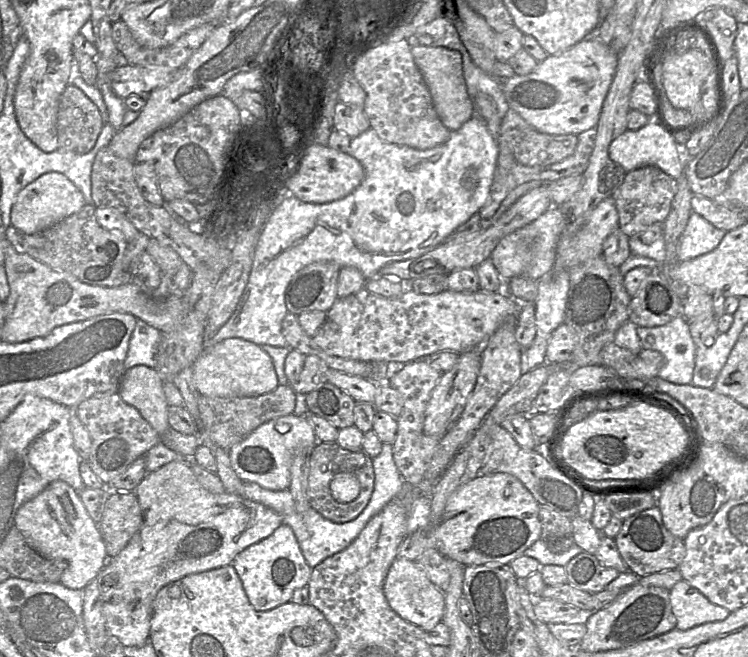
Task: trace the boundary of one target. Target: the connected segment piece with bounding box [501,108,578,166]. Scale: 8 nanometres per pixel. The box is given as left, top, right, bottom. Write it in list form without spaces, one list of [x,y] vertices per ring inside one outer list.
[[[509,108],[501,122],[501,136],[518,163],[527,166],[549,165],[571,156],[578,135],[542,133]]]

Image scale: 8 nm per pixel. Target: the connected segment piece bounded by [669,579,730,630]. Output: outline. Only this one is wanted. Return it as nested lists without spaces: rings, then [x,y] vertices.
[[[685,580],[670,590],[670,604],[676,618],[676,629],[687,630],[701,624],[722,621],[730,611],[709,601],[699,590]]]

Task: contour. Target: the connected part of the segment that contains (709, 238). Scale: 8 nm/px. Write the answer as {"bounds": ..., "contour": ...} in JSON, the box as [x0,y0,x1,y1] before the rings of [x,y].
{"bounds":[676,211,726,260],"contour":[[[692,211],[680,239],[676,260],[690,260],[713,251],[726,233]]]}

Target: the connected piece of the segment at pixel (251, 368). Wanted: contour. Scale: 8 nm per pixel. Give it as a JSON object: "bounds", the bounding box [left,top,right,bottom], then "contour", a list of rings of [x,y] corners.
{"bounds":[192,338,278,398],"contour":[[[228,338],[208,345],[192,365],[193,382],[200,395],[240,398],[270,393],[278,387],[278,378],[271,357],[257,344]]]}

